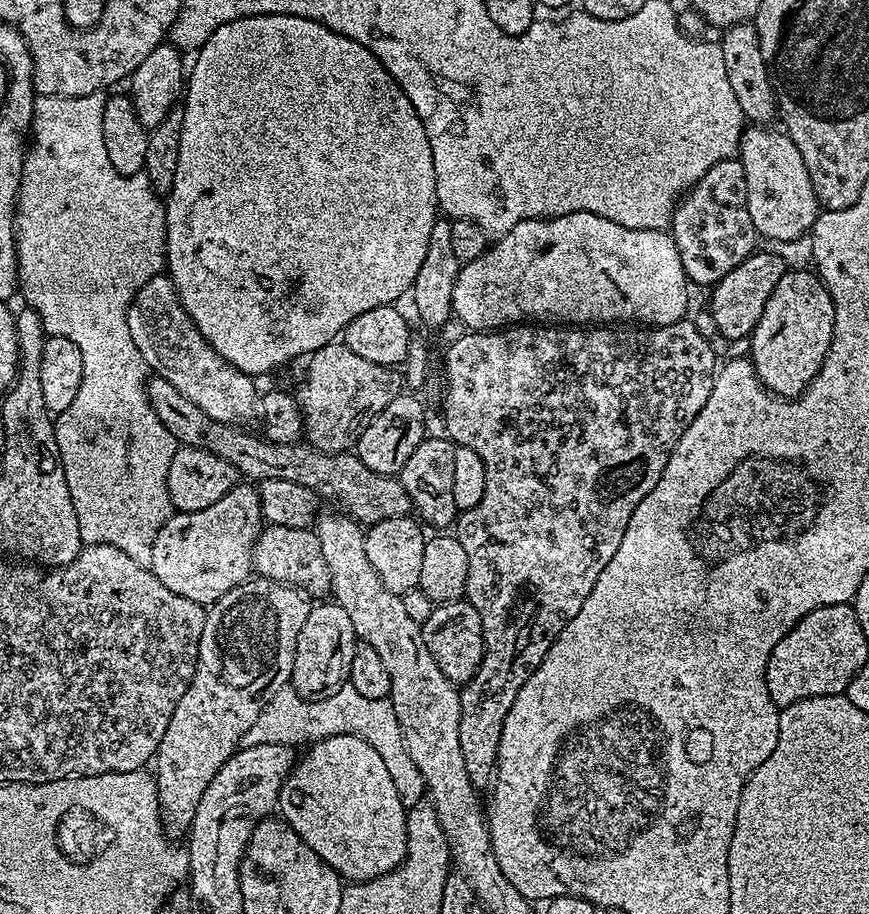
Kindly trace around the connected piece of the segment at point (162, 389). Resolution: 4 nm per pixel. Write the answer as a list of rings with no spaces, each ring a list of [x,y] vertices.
[[[153,375],[146,387],[156,417],[177,442],[221,456],[249,481],[282,478],[282,482],[298,482],[312,489],[317,497],[337,500],[344,507],[341,509],[361,526],[386,522],[386,518],[402,518],[413,511],[410,498],[396,476],[383,476],[370,470],[370,466],[363,464],[352,452],[319,452],[307,442],[276,444],[263,435],[251,436],[244,432],[248,430],[212,420],[160,376]]]

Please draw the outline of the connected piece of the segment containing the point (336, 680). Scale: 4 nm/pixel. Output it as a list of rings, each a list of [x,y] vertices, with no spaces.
[[[316,602],[309,607],[294,654],[290,684],[297,694],[308,700],[320,700],[323,696],[338,694],[338,690],[348,684],[350,662],[354,659],[358,643],[354,622],[350,622],[346,610],[342,610],[342,606],[335,602],[324,603],[328,602]]]

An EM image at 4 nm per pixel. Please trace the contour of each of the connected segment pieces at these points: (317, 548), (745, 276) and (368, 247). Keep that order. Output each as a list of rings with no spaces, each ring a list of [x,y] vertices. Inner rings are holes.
[[[265,527],[256,539],[256,549],[252,551],[252,562],[257,577],[273,580],[279,584],[288,584],[292,588],[300,589],[309,597],[324,598],[332,591],[330,570],[326,557],[322,554],[322,542],[318,542],[315,531],[311,527]]]
[[[757,250],[747,256],[726,278],[717,284],[711,285],[712,304],[710,310],[714,314],[714,326],[717,333],[728,340],[740,340],[751,337],[753,330],[758,326],[758,318],[762,318],[762,310],[766,310],[766,302],[770,294],[774,294],[774,286],[782,279],[786,271],[784,259],[778,254],[770,254]]]
[[[258,14],[257,16],[247,16],[238,18],[234,22],[226,22],[226,26],[218,26],[214,34],[195,53],[196,61],[191,61],[190,71],[186,76],[186,91],[182,96],[182,134],[180,135],[180,145],[178,146],[178,170],[174,173],[174,186],[166,194],[166,272],[172,277],[177,292],[180,293],[180,301],[190,314],[194,326],[198,326],[201,334],[208,339],[210,346],[230,366],[234,366],[239,372],[245,372],[247,376],[261,378],[267,372],[272,372],[275,368],[280,368],[283,364],[288,364],[291,360],[296,360],[299,356],[303,358],[311,357],[312,353],[319,350],[322,346],[333,343],[343,333],[344,328],[358,314],[366,314],[366,310],[374,310],[378,306],[387,304],[395,305],[396,299],[400,295],[407,293],[412,287],[414,278],[418,278],[418,270],[422,266],[422,261],[426,258],[426,245],[430,243],[430,230],[434,230],[438,219],[438,205],[436,203],[436,179],[434,178],[434,158],[430,154],[430,142],[426,138],[426,126],[422,126],[422,118],[410,106],[410,98],[398,86],[396,79],[391,76],[382,66],[382,62],[366,46],[314,22],[310,18],[298,18],[290,14]]]

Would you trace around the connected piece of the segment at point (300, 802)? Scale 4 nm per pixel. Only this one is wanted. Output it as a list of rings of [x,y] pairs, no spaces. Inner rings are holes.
[[[357,736],[317,740],[305,752],[308,753],[299,757],[280,791],[278,812],[284,823],[345,881],[373,880],[400,867],[407,854],[407,811],[386,770],[386,762],[382,762],[382,754]]]

